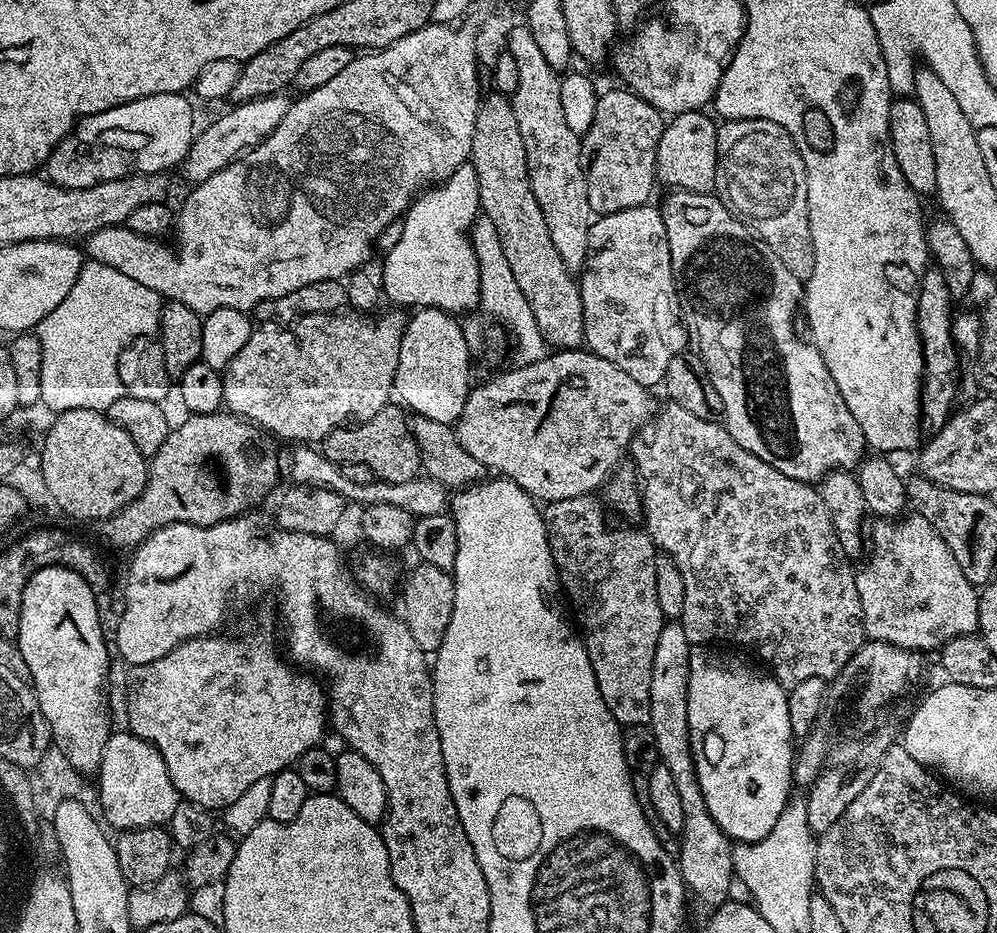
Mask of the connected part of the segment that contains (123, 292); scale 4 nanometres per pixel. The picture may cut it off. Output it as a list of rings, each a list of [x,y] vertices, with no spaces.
[[[86,262],[78,274],[78,282],[74,282],[74,286],[71,287],[70,294],[66,294],[66,298],[62,298],[62,302],[58,302],[58,306],[54,306],[54,310],[50,310],[50,314],[46,314],[46,318],[42,318],[42,322],[38,325],[38,335],[42,346],[42,370],[40,371],[42,374],[42,394],[40,395],[40,404],[43,407],[48,407],[52,414],[59,414],[66,410],[94,410],[95,412],[107,413],[108,408],[114,406],[114,402],[118,402],[118,398],[122,395],[120,379],[118,378],[118,354],[122,354],[122,350],[130,341],[152,338],[159,333],[161,307],[162,298],[154,290],[126,278],[126,274],[122,274],[110,266]]]

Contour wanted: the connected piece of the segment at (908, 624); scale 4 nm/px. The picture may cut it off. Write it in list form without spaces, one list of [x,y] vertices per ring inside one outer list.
[[[908,514],[899,522],[896,520],[875,521],[876,525],[870,528],[870,551],[867,553],[868,561],[864,565],[855,569],[856,585],[858,586],[858,598],[862,602],[862,622],[864,623],[864,634],[868,640],[881,640],[887,644],[893,644],[899,648],[909,648],[911,652],[919,652],[927,654],[928,651],[939,650],[944,647],[946,642],[950,642],[959,636],[973,635],[979,629],[978,622],[978,602],[980,601],[980,592],[977,585],[970,582],[970,578],[966,578],[966,574],[962,574],[962,566],[958,566],[958,562],[954,559],[954,554],[950,554],[950,550],[946,546],[946,542],[942,542],[942,538],[938,534],[938,530],[934,530],[934,526],[930,522],[926,522],[926,518],[915,514]]]

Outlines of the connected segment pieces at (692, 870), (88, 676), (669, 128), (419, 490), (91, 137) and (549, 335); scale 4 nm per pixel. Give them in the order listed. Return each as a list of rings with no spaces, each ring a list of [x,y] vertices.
[[[666,622],[658,634],[658,646],[654,646],[654,670],[650,670],[650,722],[654,734],[659,763],[670,770],[678,794],[682,797],[682,830],[678,833],[678,867],[685,889],[696,895],[696,900],[707,910],[715,910],[728,900],[732,871],[733,841],[710,818],[706,810],[706,798],[702,798],[702,786],[698,786],[698,774],[690,746],[690,722],[688,721],[688,683],[690,682],[690,650],[693,645],[686,638],[679,622]]]
[[[48,567],[38,569],[26,582],[22,594],[21,624],[16,643],[29,666],[32,681],[30,687],[38,698],[38,706],[50,729],[50,740],[65,755],[74,770],[83,774],[100,771],[103,748],[110,735],[108,712],[108,666],[102,629],[99,626],[101,605],[96,604],[98,593],[87,585],[86,578],[70,568]]]
[[[704,110],[699,112],[683,112],[671,117],[665,123],[662,130],[662,138],[658,142],[658,150],[656,151],[656,179],[661,185],[665,184],[665,189],[693,192],[703,196],[715,193],[716,171],[718,170],[718,142],[716,141],[718,124],[711,115],[708,117],[708,114]]]
[[[299,445],[290,458],[290,474],[296,484],[314,485],[319,488],[332,489],[337,497],[360,504],[361,507],[370,505],[402,506],[413,518],[422,516],[443,516],[450,508],[450,492],[438,481],[429,478],[417,478],[410,482],[388,484],[385,480],[375,479],[368,484],[354,484],[347,480],[341,469],[329,462],[319,449],[312,446]]]
[[[179,92],[154,94],[138,98],[134,102],[119,104],[110,110],[102,110],[93,116],[83,117],[75,129],[69,132],[49,154],[46,165],[47,179],[66,188],[70,184],[68,172],[100,172],[98,174],[100,180],[113,180],[141,173],[167,173],[168,168],[174,167],[175,164],[176,167],[183,165],[194,147],[193,101],[186,97],[187,95]]]
[[[495,90],[489,93],[489,96],[487,93],[480,101],[470,157],[472,170],[476,172],[480,207],[483,215],[488,216],[498,230],[502,254],[506,254],[506,262],[510,262],[510,271],[514,274],[514,282],[518,282],[518,290],[526,294],[526,302],[530,302],[530,310],[534,310],[534,322],[538,322],[538,330],[542,330],[544,341],[556,350],[580,348],[584,344],[584,319],[577,277],[558,255],[558,250],[550,239],[550,226],[546,226],[542,206],[538,206],[538,198],[534,198],[526,162],[526,142],[522,142],[522,130],[518,130],[518,118],[514,118],[511,99]]]

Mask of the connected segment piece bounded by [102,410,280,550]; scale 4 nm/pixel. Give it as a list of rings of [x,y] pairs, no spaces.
[[[221,410],[209,416],[189,415],[180,425],[169,431],[166,442],[148,460],[148,481],[138,498],[121,512],[103,521],[104,536],[116,548],[135,549],[146,537],[167,524],[214,526],[223,520],[233,520],[253,511],[268,496],[268,491],[280,476],[280,460],[276,457],[277,441],[264,429],[256,427],[241,416]]]

